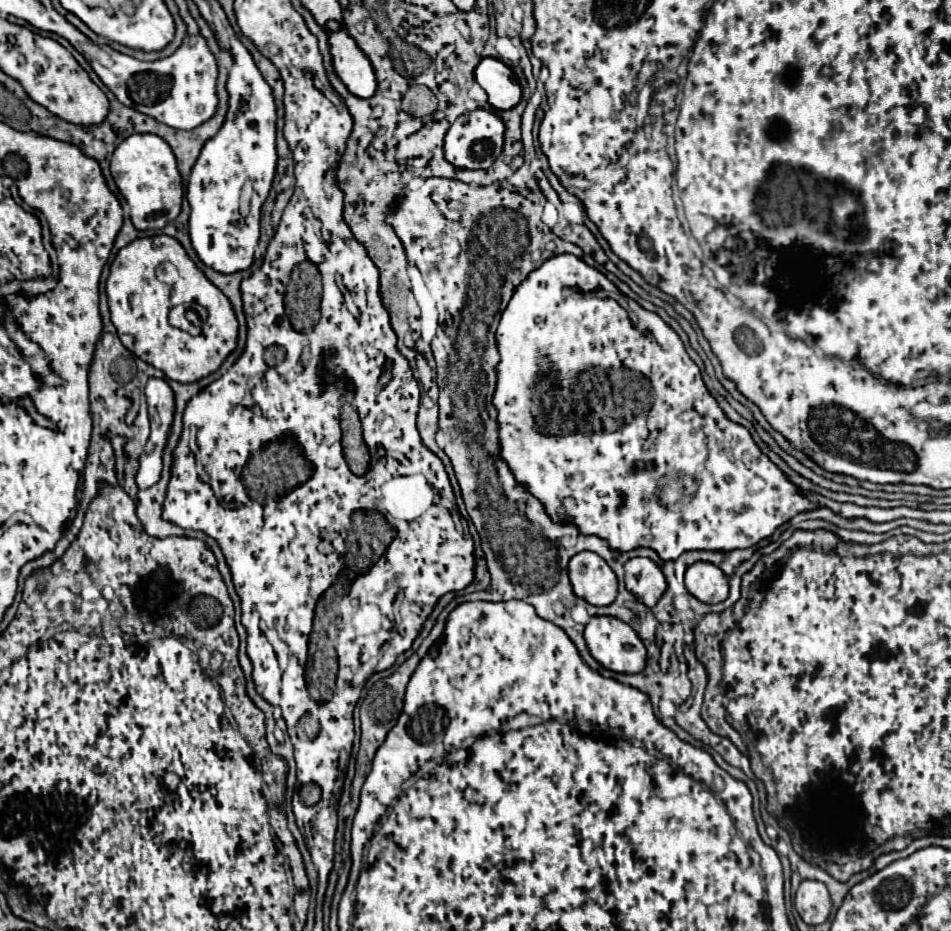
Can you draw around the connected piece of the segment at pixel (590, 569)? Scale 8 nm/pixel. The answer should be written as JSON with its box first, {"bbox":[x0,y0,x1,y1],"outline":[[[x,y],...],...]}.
{"bbox":[570,551,618,605],"outline":[[[582,551],[570,559],[570,585],[576,597],[590,605],[610,605],[618,593],[618,581],[608,563],[596,553]]]}

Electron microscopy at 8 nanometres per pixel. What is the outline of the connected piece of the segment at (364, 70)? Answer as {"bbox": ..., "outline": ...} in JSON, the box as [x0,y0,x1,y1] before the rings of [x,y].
{"bbox":[328,29,376,99],"outline":[[[340,29],[336,33],[330,33],[328,43],[334,71],[342,79],[346,89],[360,99],[372,97],[376,91],[374,69],[368,57],[358,49],[356,41],[346,30]]]}

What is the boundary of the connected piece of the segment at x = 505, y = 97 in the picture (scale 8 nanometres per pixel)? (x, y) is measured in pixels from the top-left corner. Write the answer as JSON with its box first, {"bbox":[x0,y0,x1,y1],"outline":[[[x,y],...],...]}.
{"bbox":[476,57,520,111],"outline":[[[486,57],[476,67],[476,81],[488,93],[488,103],[498,111],[508,111],[520,103],[520,83],[512,69],[498,59]]]}

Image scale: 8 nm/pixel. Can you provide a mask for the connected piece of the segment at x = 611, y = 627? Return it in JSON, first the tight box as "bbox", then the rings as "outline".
{"bbox":[584,617,646,675],"outline":[[[590,617],[590,621],[584,627],[584,641],[588,645],[590,655],[602,667],[606,667],[610,671],[616,671],[616,673],[630,673],[630,675],[644,671],[646,647],[628,623],[624,623],[616,617]]]}

